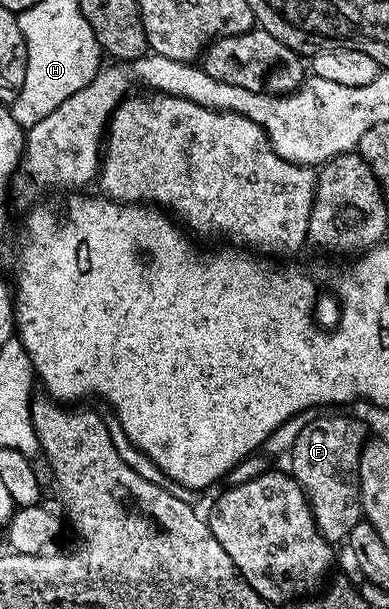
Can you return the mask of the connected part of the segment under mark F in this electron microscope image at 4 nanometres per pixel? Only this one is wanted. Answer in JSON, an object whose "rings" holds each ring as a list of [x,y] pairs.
{"rings":[[[326,415],[323,419],[311,418],[303,432],[296,437],[295,445],[288,454],[292,477],[302,487],[306,494],[306,504],[314,514],[314,524],[317,525],[319,533],[326,538],[331,545],[349,540],[352,529],[363,522],[362,498],[358,488],[358,462],[362,452],[362,444],[368,438],[367,432],[362,432],[362,427],[354,419],[346,415]]]}

